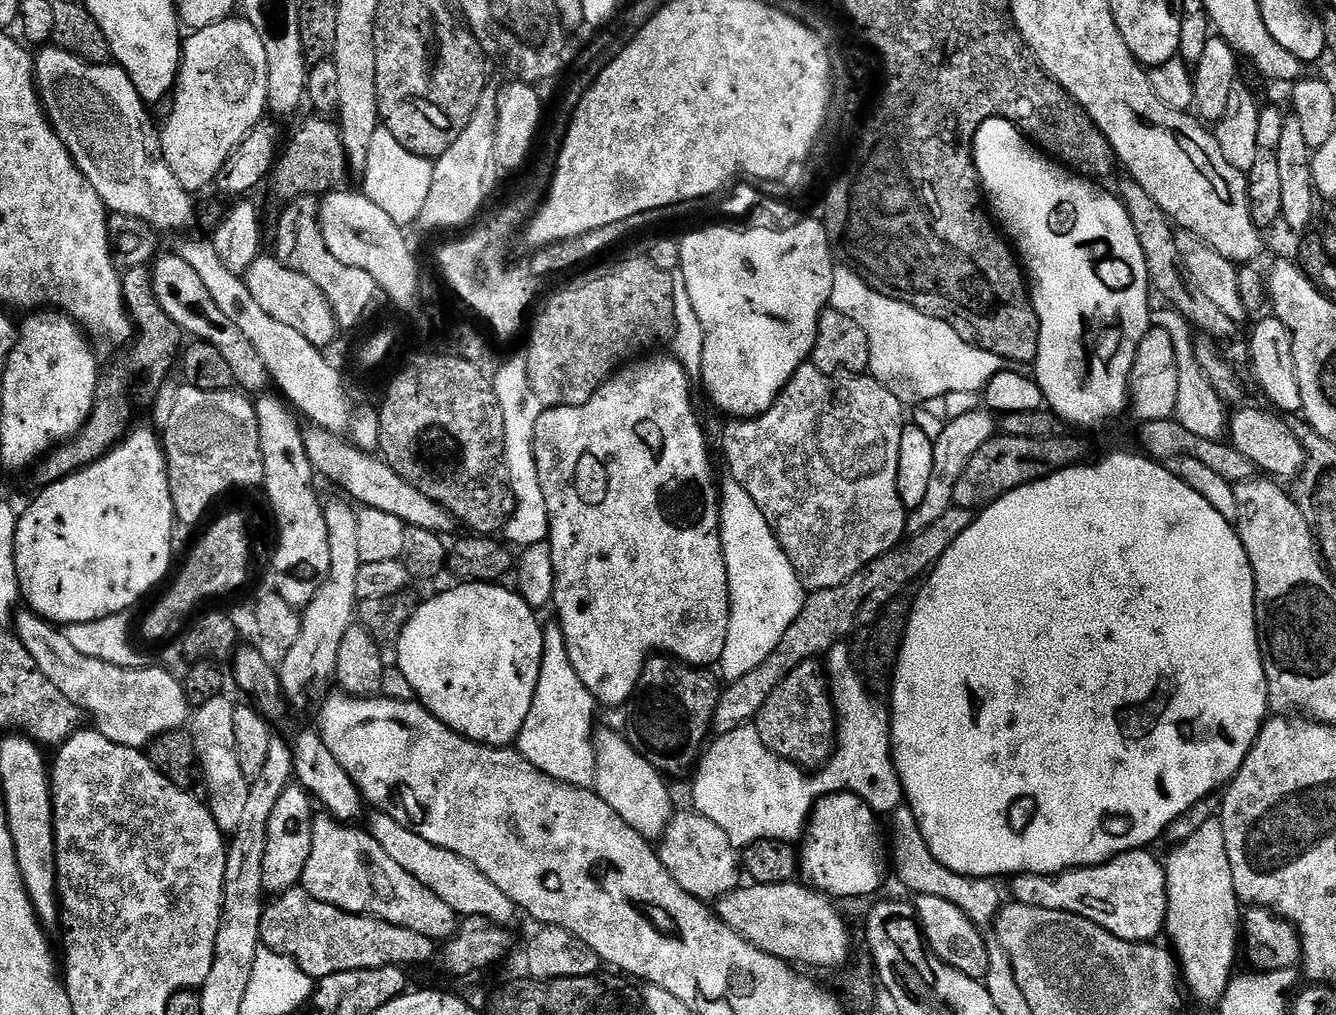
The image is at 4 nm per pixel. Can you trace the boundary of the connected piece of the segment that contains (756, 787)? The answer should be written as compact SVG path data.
M844 642L836 644L826 656L826 671L832 690L832 702L842 706L842 719L836 729L836 746L832 757L823 768L809 774L797 764L782 759L764 745L756 726L751 723L717 735L701 755L694 772L696 781L692 784L691 807L701 816L710 818L714 826L722 826L722 830L726 830L726 838L734 846L753 844L762 838L799 841L805 835L806 825L817 802L823 796L835 792L852 792L856 796L861 796L877 814L883 812L891 814L905 803L904 787L896 769L896 761L892 758L892 726L889 709L885 705L883 708L878 701L872 700L873 693L857 661L856 664L852 661L852 652L847 648L848 646Z

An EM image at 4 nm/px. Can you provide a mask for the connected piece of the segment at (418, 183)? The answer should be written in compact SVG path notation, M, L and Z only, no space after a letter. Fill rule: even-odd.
M383 126L377 128L374 138L370 138L370 156L366 162L366 170L362 174L364 180L363 195L386 210L395 224L407 226L416 224L420 218L422 206L426 206L426 194L430 194L433 161L427 156L419 156L406 146L402 146L387 132Z

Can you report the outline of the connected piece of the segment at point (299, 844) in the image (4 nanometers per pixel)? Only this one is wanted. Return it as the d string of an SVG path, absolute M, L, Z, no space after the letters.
M289 786L270 813L270 826L266 826L266 858L262 858L262 886L265 893L273 897L288 892L303 881L314 842L312 808L314 801L303 788Z

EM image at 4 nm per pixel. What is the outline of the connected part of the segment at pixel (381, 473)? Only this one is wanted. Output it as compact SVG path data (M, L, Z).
M308 426L303 429L303 433L306 454L312 463L313 473L317 477L325 476L330 483L337 484L345 492L345 497L353 496L348 498L357 505L394 514L394 518L398 518L410 528L421 528L441 534L449 534L448 532L458 528L458 522L441 504L426 498L422 490L410 486L410 482L406 482L406 478L402 478L389 466L387 460L379 455L366 453L361 448L349 444L344 437L335 436L324 428Z

